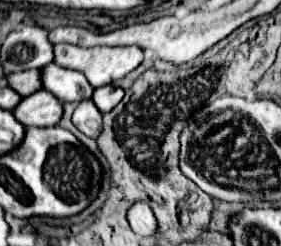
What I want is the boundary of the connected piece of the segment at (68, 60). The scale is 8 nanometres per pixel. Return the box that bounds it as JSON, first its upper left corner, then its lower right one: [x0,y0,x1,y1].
[54,43,144,87]

